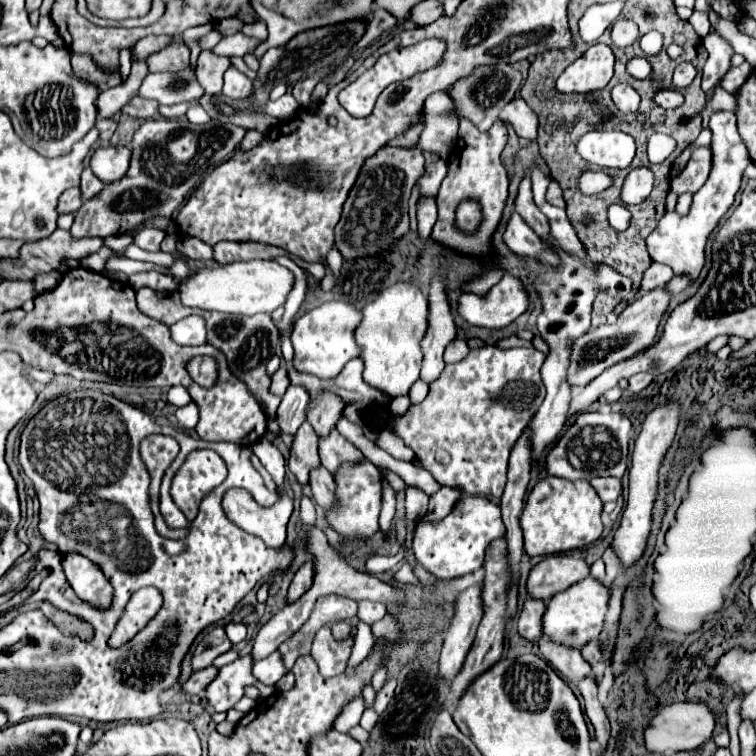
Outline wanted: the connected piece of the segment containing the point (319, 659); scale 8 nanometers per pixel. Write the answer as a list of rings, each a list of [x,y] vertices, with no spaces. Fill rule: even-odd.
[[[324,626],[316,632],[310,654],[316,660],[320,674],[324,678],[334,678],[334,676],[344,674],[350,654],[352,654],[352,648],[354,648],[354,636],[336,640],[332,636],[332,630],[328,626]]]

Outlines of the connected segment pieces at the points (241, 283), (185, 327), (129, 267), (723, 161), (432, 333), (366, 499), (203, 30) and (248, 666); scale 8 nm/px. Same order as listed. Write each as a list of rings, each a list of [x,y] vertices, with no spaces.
[[[250,260],[250,262],[234,262],[218,268],[200,268],[196,274],[180,282],[178,294],[182,304],[190,308],[252,316],[258,312],[270,314],[278,306],[282,306],[292,288],[292,282],[294,282],[292,272],[280,266],[278,262]]]
[[[188,316],[170,326],[170,338],[180,346],[206,344],[206,326],[200,316]]]
[[[110,258],[106,262],[106,270],[112,272],[112,270],[118,270],[118,272],[124,272],[124,274],[136,274],[136,272],[146,272],[146,270],[160,270],[164,274],[170,274],[168,268],[160,268],[156,264],[150,264],[150,262],[136,262],[136,260],[128,260],[128,258]]]
[[[716,112],[710,116],[710,130],[712,130],[712,172],[706,184],[694,194],[690,212],[680,216],[678,212],[666,212],[666,216],[658,222],[656,230],[646,238],[648,252],[654,262],[668,264],[674,274],[688,276],[694,282],[706,262],[706,242],[710,232],[718,226],[720,218],[728,212],[734,204],[734,196],[740,190],[740,180],[744,168],[752,162],[748,156],[748,148],[736,130],[736,116],[732,112]]]
[[[438,274],[428,292],[428,330],[420,342],[420,350],[424,354],[420,376],[426,384],[432,384],[434,380],[440,378],[446,366],[442,354],[454,338],[456,338],[456,324],[452,320],[444,286]]]
[[[368,460],[360,462],[358,466],[344,464],[340,472],[336,474],[338,484],[338,504],[326,512],[328,524],[342,534],[344,538],[370,538],[378,530],[378,516],[380,516],[380,504],[382,504],[382,488],[380,488],[380,472],[374,464],[368,464]]]
[[[208,23],[201,26],[191,27],[186,29],[182,38],[186,46],[191,50],[190,64],[195,67],[197,64],[198,56],[201,52],[201,47],[199,44],[199,39],[206,35],[208,32],[214,29],[215,24]]]
[[[244,654],[236,662],[220,668],[218,676],[206,688],[206,700],[216,712],[228,712],[244,696],[244,686],[248,684],[259,689],[263,701],[275,692],[275,687],[266,686],[252,676],[252,658]]]

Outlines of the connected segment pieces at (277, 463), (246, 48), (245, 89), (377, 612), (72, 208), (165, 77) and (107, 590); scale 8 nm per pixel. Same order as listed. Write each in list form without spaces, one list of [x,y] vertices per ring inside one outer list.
[[[268,438],[258,440],[258,442],[252,446],[252,450],[254,450],[254,454],[260,458],[262,466],[272,474],[274,482],[276,482],[278,486],[282,486],[286,462],[284,462],[284,456],[280,454],[280,450],[278,450]]]
[[[236,32],[232,36],[224,36],[220,40],[220,44],[216,44],[212,50],[216,54],[234,54],[234,56],[244,56],[252,50],[256,50],[258,46],[262,44],[262,40],[258,38],[252,38],[252,36],[246,36],[242,32]]]
[[[230,66],[226,70],[226,96],[230,96],[230,98],[248,98],[250,94],[252,94],[252,80],[246,78],[234,66]]]
[[[358,602],[358,620],[366,622],[368,626],[372,626],[374,622],[382,620],[388,614],[388,608],[384,604],[376,604],[376,602]]]
[[[68,188],[62,192],[60,202],[58,202],[58,212],[76,212],[82,206],[82,198],[80,198],[80,188]]]
[[[186,68],[184,72],[162,72],[162,74],[148,74],[140,86],[140,96],[148,100],[156,100],[160,104],[178,104],[178,102],[190,102],[204,94],[200,88],[196,74],[192,68]]]
[[[66,554],[62,560],[64,574],[74,588],[74,592],[94,604],[94,606],[108,606],[112,600],[112,586],[104,578],[98,566],[94,566],[88,558],[80,554]]]

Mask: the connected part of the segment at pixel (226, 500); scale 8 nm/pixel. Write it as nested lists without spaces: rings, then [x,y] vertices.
[[[230,488],[230,490],[226,490],[226,494],[222,498],[222,508],[224,508],[226,516],[236,526],[240,526],[242,530],[248,533],[259,536],[268,546],[282,546],[286,542],[287,524],[294,508],[292,498],[282,496],[280,502],[276,502],[270,508],[266,508],[266,506],[260,506],[252,498],[252,494],[248,490],[244,490],[244,488]]]

